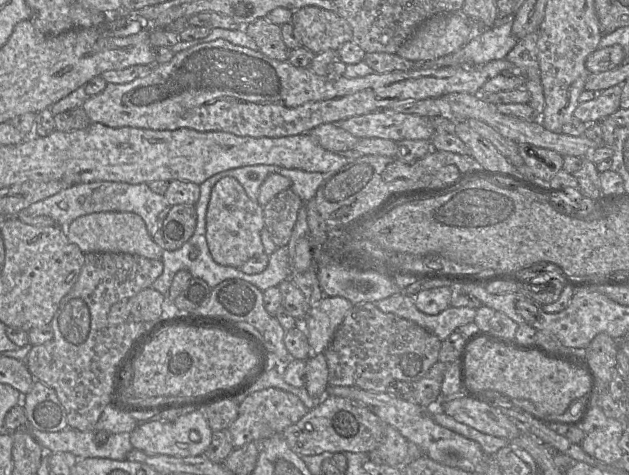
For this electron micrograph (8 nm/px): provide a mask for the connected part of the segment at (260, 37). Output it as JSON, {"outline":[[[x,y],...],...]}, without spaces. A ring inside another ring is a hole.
{"outline":[[[258,18],[243,29],[265,56],[278,61],[287,61],[290,49],[282,39],[280,26],[269,22],[266,18]]]}

